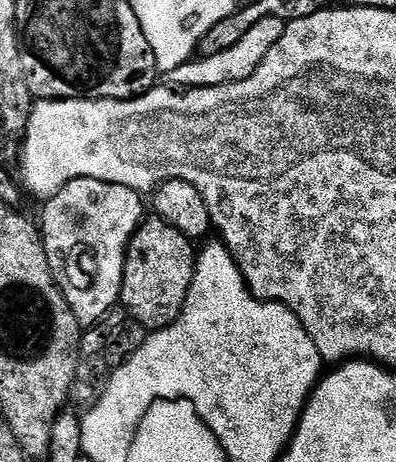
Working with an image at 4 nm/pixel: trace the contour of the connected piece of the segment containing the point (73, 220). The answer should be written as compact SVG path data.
M82 178L81 180L73 180L69 184L65 184L61 188L61 192L57 192L52 198L46 199L42 203L43 206L43 222L41 221L41 233L43 236L43 247L45 248L45 256L49 260L49 268L53 280L59 286L59 290L65 296L65 300L69 304L69 308L73 308L73 316L77 316L80 327L95 326L114 306L118 307L121 302L123 292L123 269L125 268L125 260L127 259L127 245L131 243L131 237L137 232L137 228L145 220L143 214L143 198L144 195L137 190L130 190L121 184L109 184L105 180L93 180L92 178Z

